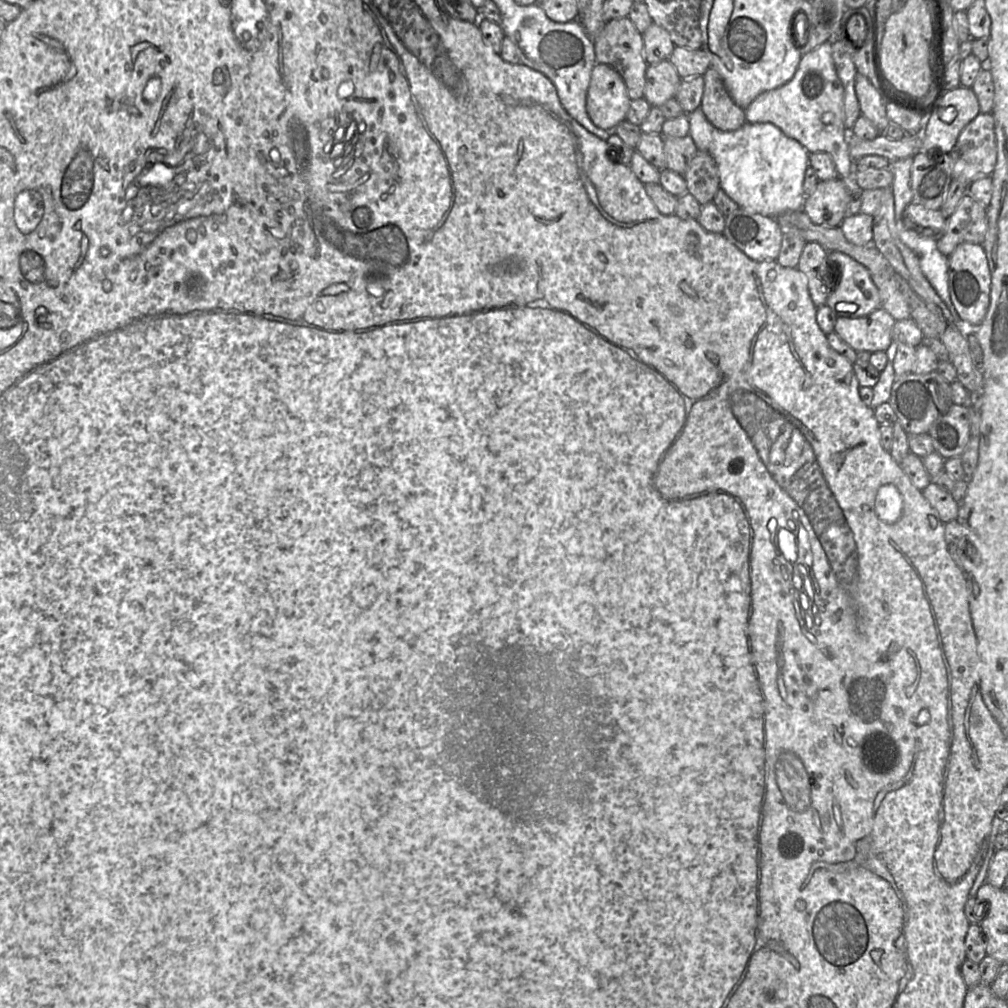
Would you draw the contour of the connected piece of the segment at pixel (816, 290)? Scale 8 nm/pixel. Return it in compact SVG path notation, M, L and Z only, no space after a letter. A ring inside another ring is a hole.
M807 242L803 248L797 266L798 270L807 278L808 291L817 308L826 305L828 296L836 287L836 279L838 279L837 270L835 272L832 267L835 265L827 266L827 255L828 251L820 244L816 242Z

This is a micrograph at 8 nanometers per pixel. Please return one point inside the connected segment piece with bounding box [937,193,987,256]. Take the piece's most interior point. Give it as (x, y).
(968, 223)

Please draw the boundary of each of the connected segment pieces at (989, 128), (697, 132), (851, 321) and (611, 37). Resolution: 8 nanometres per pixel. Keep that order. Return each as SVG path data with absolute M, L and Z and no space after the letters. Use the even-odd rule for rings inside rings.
M980 112L968 123L949 154L952 179L969 186L977 179L991 176L997 159L992 114Z
M701 108L688 114L689 136L697 149L715 160L720 188L739 206L749 212L776 218L785 212L803 210L803 181L810 153L796 140L787 137L772 123L745 123L736 131L715 128Z
M878 308L863 317L837 317L834 332L856 352L886 351L893 343L895 322L887 311Z
M629 17L607 21L593 40L596 63L606 64L621 75L631 100L642 98L648 63L644 58L642 34L636 29Z

